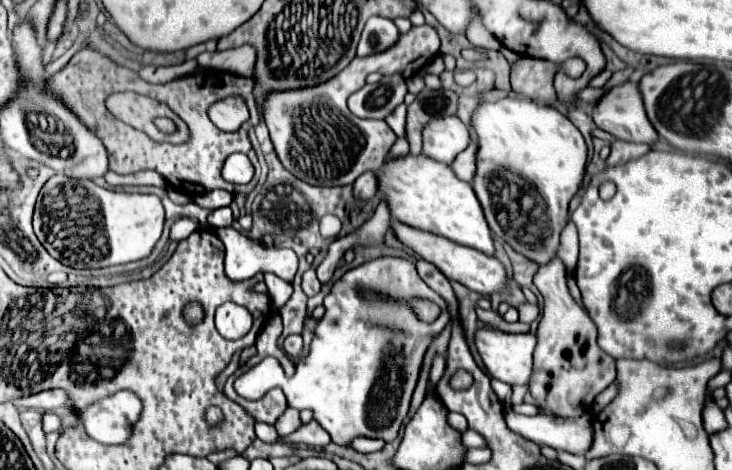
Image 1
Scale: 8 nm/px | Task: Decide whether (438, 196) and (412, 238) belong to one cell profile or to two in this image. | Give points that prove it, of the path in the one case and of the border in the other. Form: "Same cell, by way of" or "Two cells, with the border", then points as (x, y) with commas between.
Two cells, with the border (392, 219), (422, 231), (429, 231), (434, 235), (441, 235), (458, 245), (465, 245), (492, 256)

